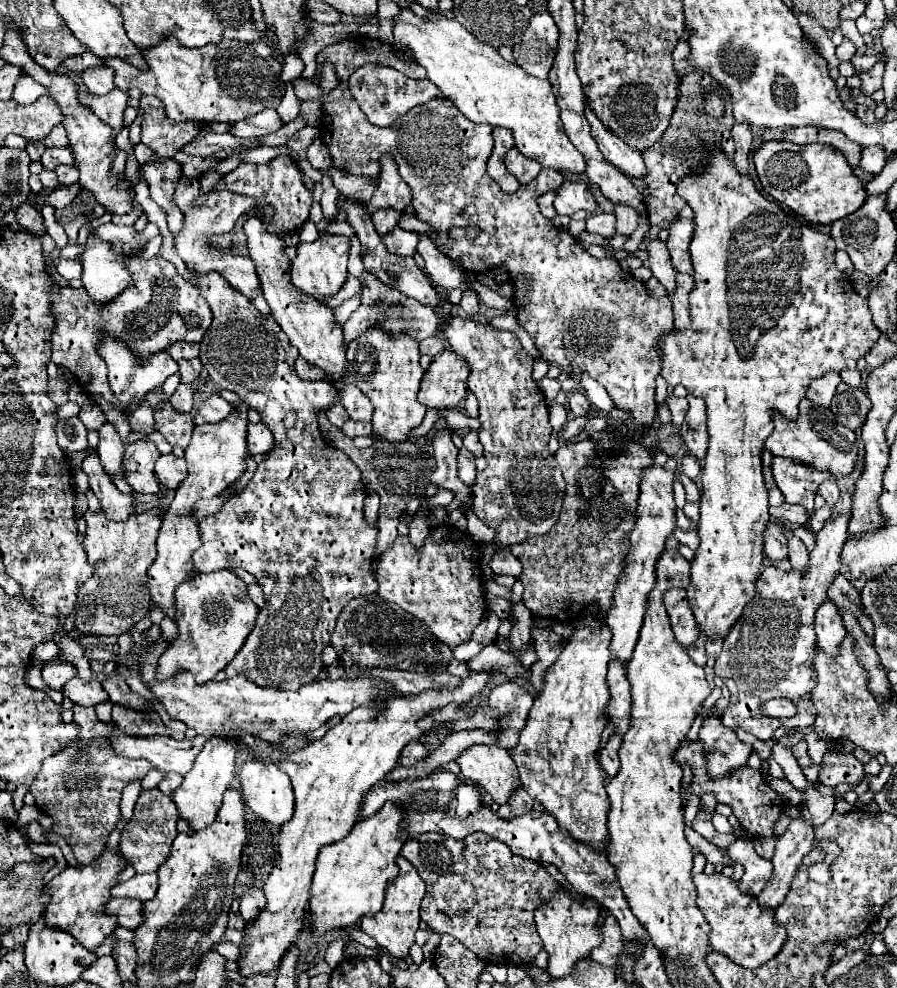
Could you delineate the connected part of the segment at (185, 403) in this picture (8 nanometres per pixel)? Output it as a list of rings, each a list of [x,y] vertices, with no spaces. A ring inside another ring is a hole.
[[[179,383],[177,391],[171,395],[169,401],[171,401],[173,409],[177,409],[177,411],[183,411],[183,413],[191,411],[191,407],[193,407],[193,385],[191,383]]]

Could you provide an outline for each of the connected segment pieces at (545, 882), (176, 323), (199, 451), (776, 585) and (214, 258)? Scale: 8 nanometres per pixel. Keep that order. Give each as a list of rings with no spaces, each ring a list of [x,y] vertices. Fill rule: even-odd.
[[[481,831],[465,839],[425,833],[409,839],[401,855],[415,865],[427,885],[421,919],[433,931],[453,935],[485,963],[529,965],[541,951],[533,911],[555,893],[557,885],[545,867],[513,855],[505,843]]]
[[[131,255],[127,257],[127,271],[131,271],[131,287],[101,309],[93,303],[84,287],[61,287],[55,279],[51,279],[49,291],[51,313],[55,317],[51,333],[51,361],[71,371],[91,399],[97,401],[101,397],[107,403],[113,403],[119,411],[125,411],[125,407],[121,407],[119,399],[115,399],[115,393],[107,383],[107,365],[97,353],[103,335],[115,335],[121,343],[131,347],[135,359],[147,359],[147,355],[155,355],[175,341],[201,341],[211,325],[211,309],[207,307],[207,301],[191,281],[177,273],[171,261],[161,255],[153,259]]]
[[[247,405],[235,407],[235,413],[229,415],[225,421],[217,425],[197,425],[193,431],[191,445],[185,449],[185,461],[189,475],[187,479],[177,487],[175,499],[171,501],[169,509],[163,515],[163,523],[159,529],[157,537],[157,559],[147,571],[147,587],[151,591],[153,603],[157,603],[167,617],[175,619],[175,589],[179,583],[193,579],[193,559],[191,553],[199,549],[201,543],[201,531],[199,531],[199,521],[195,519],[195,503],[199,499],[209,499],[219,493],[223,493],[233,481],[237,481],[243,471],[245,463],[243,459],[247,457]]]
[[[839,515],[835,521],[825,523],[825,527],[817,533],[817,545],[811,551],[811,559],[809,559],[807,571],[803,575],[799,575],[797,571],[787,573],[773,565],[763,567],[763,571],[757,579],[757,593],[755,593],[753,601],[747,603],[747,607],[743,609],[739,623],[735,623],[735,627],[731,627],[727,641],[723,641],[723,651],[715,663],[715,673],[725,681],[727,689],[731,693],[731,703],[721,717],[725,727],[729,727],[733,731],[745,729],[747,733],[755,735],[757,739],[769,741],[771,733],[779,725],[785,725],[785,727],[811,727],[813,725],[815,709],[807,701],[809,691],[815,687],[815,673],[811,669],[811,659],[813,659],[817,635],[813,631],[813,621],[815,621],[817,607],[827,599],[829,583],[833,581],[835,573],[841,567],[839,555],[841,555],[841,547],[845,543],[845,539],[847,539],[847,521],[849,521],[849,515]],[[771,697],[791,697],[793,701],[797,701],[797,715],[791,719],[785,719],[785,721],[763,717],[763,713],[759,713],[759,705]]]
[[[183,177],[179,181],[179,187],[175,189],[175,203],[185,213],[185,227],[177,237],[179,257],[197,273],[209,273],[209,271],[221,273],[237,291],[241,291],[247,299],[253,299],[257,293],[261,293],[259,277],[255,273],[255,263],[249,257],[231,255],[231,247],[227,247],[227,251],[211,251],[211,247],[207,247],[207,239],[211,239],[211,235],[225,235],[235,231],[235,221],[243,213],[251,211],[251,207],[259,207],[259,203],[255,203],[255,197],[249,195],[233,195],[231,191],[209,191],[207,201],[201,207],[193,207],[197,197],[201,197],[199,179]]]

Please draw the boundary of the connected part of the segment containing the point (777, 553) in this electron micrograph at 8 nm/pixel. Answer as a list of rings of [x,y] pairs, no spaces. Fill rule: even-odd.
[[[773,521],[767,523],[765,531],[763,531],[763,549],[765,549],[765,555],[769,561],[781,561],[781,559],[787,559],[787,539],[781,531],[781,527]]]

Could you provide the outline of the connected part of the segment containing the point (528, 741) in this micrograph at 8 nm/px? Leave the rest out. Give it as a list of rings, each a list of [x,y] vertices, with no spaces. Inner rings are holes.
[[[577,629],[571,635],[571,639],[565,645],[565,651],[545,673],[543,691],[535,697],[527,723],[523,731],[519,733],[519,745],[513,751],[513,761],[519,769],[521,787],[535,801],[539,801],[543,809],[557,819],[559,827],[567,829],[575,841],[595,851],[607,851],[607,837],[609,837],[607,833],[609,797],[605,793],[607,773],[603,771],[597,759],[597,751],[601,745],[601,733],[609,723],[609,717],[605,715],[607,703],[611,701],[611,695],[607,691],[607,681],[605,681],[607,663],[611,661],[609,643],[611,643],[609,629],[601,629],[601,631]]]

